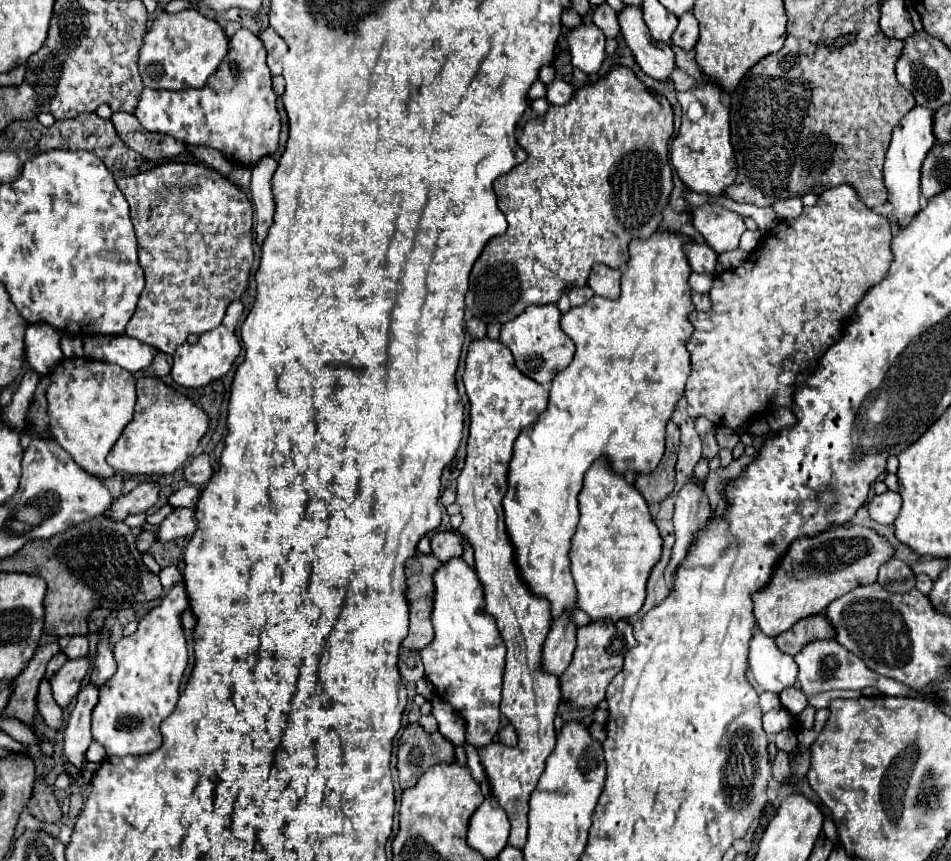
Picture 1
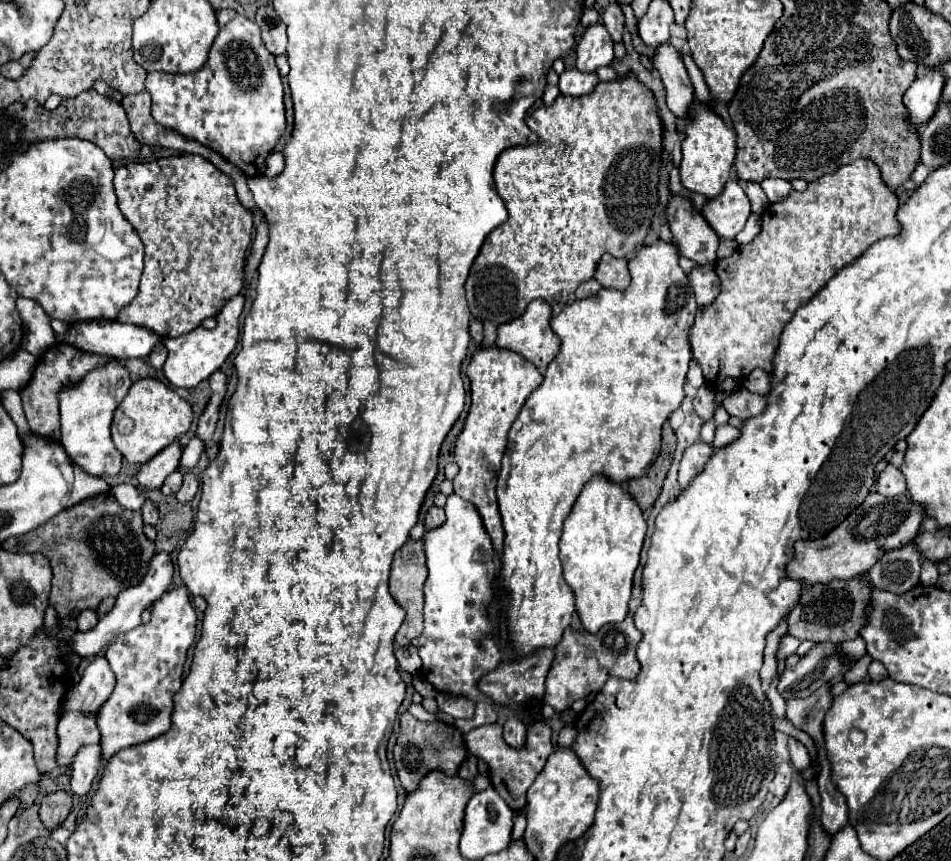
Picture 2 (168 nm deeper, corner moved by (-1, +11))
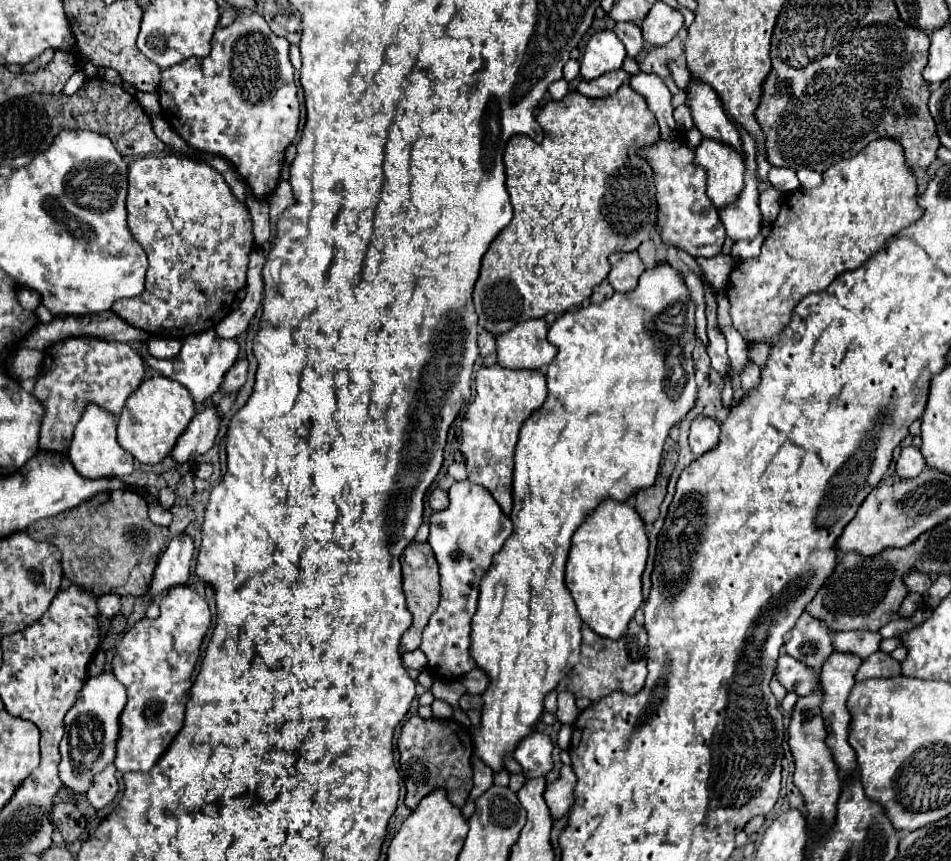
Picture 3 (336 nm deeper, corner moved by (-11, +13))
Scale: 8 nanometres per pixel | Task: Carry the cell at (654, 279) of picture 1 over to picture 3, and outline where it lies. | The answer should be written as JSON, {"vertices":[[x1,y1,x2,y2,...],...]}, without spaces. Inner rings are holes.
{"vertices":[[659,262,653,268,645,270,639,278,639,284,633,292,627,294,613,294,611,298,603,300,601,304,589,304,587,308,577,308,561,314,553,326,549,328,549,342,553,342,559,348,559,354,547,368,547,400,545,404,535,410,525,424,521,426,519,432,519,442,515,446,515,470,513,470,513,512,511,512,511,522,513,522,513,534,507,538,505,546,501,548,499,554,495,554,493,564,485,578,481,580,481,594,479,594,479,606,477,614,471,622,471,652,481,670,485,670,491,678,489,688,483,692,483,714,481,714,481,728,471,730,473,732,473,746,475,746,475,756,479,756,485,764,497,772,503,768,503,756,513,752,515,746,519,744,521,738,525,738,531,730,537,718,543,712,543,698,547,692,555,690,559,680,575,666,579,660,579,646,581,646,581,618,577,614,577,606,565,586,565,562,571,546,571,536,583,522,585,514,593,510,599,500,603,498,615,498,615,500,627,500,633,492,639,488,647,488,655,482,659,464,661,464,661,454,663,454,663,444,669,434,669,428,677,424,679,420,685,418,685,414,693,408,695,398,697,398,697,384,695,384,695,368,693,368,693,348,695,348,695,302,691,300,691,292,685,284,685,278,679,274,677,268,673,268,669,262]]}

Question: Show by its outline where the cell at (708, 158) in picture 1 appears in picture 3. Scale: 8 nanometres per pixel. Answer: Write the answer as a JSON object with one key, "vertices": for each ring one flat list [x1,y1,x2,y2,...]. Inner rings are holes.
{"vertices":[[703,138,695,150,695,166,707,170,707,196,717,208,731,204,739,196,745,164,733,146]]}

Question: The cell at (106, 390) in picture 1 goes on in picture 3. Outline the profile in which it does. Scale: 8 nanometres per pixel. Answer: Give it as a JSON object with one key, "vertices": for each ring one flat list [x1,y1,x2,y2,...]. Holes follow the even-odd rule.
{"vertices":[[87,404,83,416,73,432,73,442,69,446,69,458,79,474,87,478,121,478,133,472,133,456,121,448,117,442,117,422,115,418,103,408,95,404]]}

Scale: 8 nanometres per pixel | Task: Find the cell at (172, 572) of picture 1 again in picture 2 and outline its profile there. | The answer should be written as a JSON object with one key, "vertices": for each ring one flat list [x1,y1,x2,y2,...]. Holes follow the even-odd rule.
{"vertices":[[159,552,159,554,155,554,151,558,149,570,147,570,145,578,137,586,125,588,123,592,119,592,115,608,105,618,101,618,95,628,91,628,89,632,75,632,73,634,73,642,71,642,73,650,81,658,91,658,97,652,101,652,113,638,117,638,119,634,129,632,131,628,139,626,141,624,141,612,147,610,155,600,159,600,159,596,163,596,171,588,171,582,173,582,173,562,171,562,171,556,169,556,169,552]]}

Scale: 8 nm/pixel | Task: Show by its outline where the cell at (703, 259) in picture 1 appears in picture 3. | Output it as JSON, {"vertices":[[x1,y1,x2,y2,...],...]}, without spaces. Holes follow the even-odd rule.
{"vertices":[[679,136,675,142,659,140,655,146,643,148,639,154,651,162,655,170,655,186,657,186,657,202,659,202,659,224,661,238,669,244,675,244,689,252,693,258,713,258,721,252,725,242,725,230,719,220,717,208,711,204,705,194,705,170,693,164,695,150,687,146,685,138]]}

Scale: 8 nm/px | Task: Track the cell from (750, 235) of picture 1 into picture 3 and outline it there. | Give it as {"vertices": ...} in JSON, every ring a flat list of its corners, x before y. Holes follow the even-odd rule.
{"vertices":[[759,232,753,240,739,240,739,242,735,242,735,246,733,246,733,250,731,250,731,256,735,256,737,260,753,258,753,256,759,254,763,242,765,242,763,232]]}

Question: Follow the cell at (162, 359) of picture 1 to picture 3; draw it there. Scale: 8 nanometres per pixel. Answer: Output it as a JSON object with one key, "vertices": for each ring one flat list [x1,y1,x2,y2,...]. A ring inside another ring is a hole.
{"vertices":[[151,336,147,340,147,352,153,358,159,360,167,360,167,358,175,358,179,354,181,342,177,338,159,338,159,336]]}

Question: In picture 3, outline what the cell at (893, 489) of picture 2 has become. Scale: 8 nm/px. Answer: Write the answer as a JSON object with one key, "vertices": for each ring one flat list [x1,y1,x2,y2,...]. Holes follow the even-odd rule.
{"vertices":[[909,446,901,450,901,456,897,460,897,476,899,478,915,478,925,470,923,456,919,454,917,448]]}

